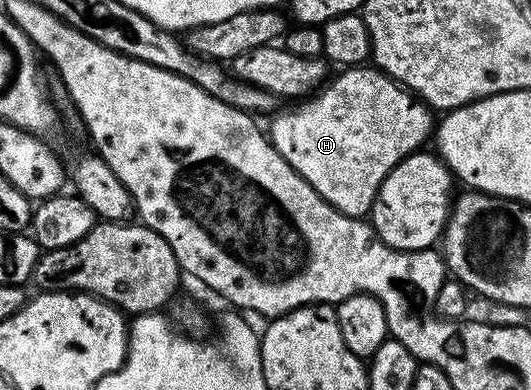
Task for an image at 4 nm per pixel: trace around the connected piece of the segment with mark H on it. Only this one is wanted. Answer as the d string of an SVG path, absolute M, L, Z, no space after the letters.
M358 65L340 72L328 80L327 85L322 86L312 97L305 97L296 104L294 111L285 111L272 116L273 124L267 127L269 142L273 144L273 148L289 162L291 169L295 169L295 173L299 173L299 177L303 177L303 181L307 181L311 185L311 189L315 189L315 193L319 193L326 199L336 211L342 211L344 215L354 217L365 217L373 210L373 202L377 196L377 190L381 187L382 181L387 177L387 173L391 173L391 169L395 169L395 165L401 159L406 159L408 155L414 154L418 149L424 148L425 138L432 136L435 131L435 115L430 108L426 107L420 99L411 91L405 90L401 84L397 83L390 75L383 74L372 65Z

